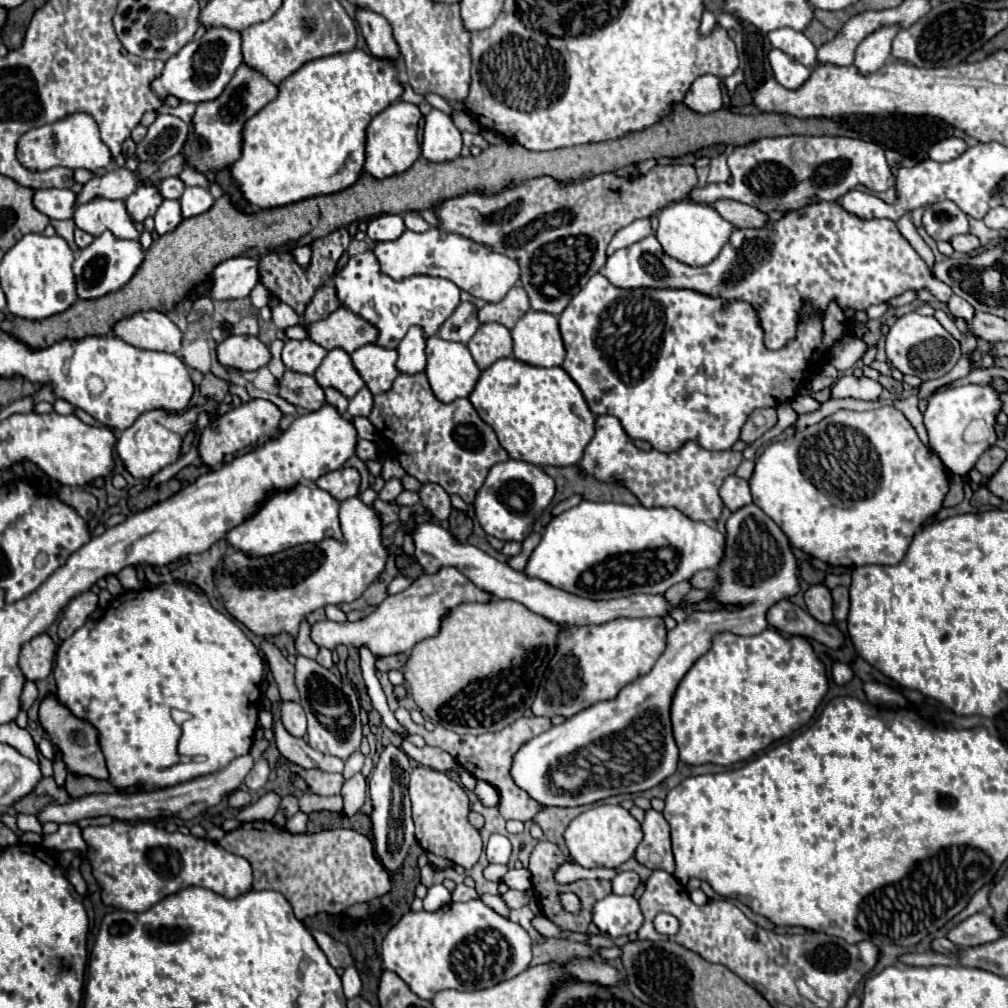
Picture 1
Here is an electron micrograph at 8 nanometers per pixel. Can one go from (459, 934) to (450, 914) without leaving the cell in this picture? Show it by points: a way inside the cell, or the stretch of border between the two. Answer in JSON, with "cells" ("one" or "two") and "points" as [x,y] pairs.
{"cells":"one","points":[[456,924]]}

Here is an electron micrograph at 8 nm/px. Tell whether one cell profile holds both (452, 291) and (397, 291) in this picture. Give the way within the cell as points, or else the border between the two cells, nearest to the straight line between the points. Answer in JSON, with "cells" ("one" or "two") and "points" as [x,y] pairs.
{"cells":"one","points":[[429,292]]}

